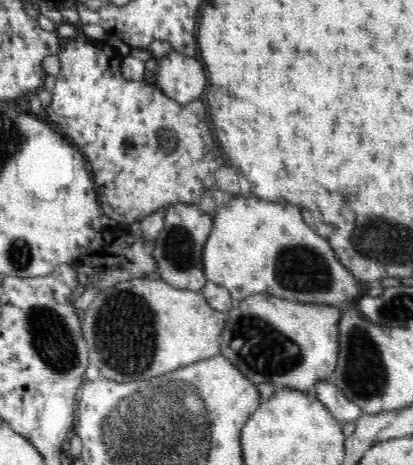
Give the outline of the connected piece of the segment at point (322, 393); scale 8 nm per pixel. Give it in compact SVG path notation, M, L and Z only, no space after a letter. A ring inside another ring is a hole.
M320 380L312 391L320 402L331 412L340 424L355 422L362 415L362 409L350 402L346 395L334 384Z

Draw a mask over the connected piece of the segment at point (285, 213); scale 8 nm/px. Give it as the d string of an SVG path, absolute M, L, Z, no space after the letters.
M256 196L226 197L212 218L212 231L202 250L204 275L208 281L227 288L235 303L248 296L265 293L304 304L346 306L361 294L362 282L357 282L348 267L336 257L330 244L318 236L300 216L300 210L288 202L266 202Z

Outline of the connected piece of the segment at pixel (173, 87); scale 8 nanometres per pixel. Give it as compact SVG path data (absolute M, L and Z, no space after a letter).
M173 49L167 55L164 55L162 58L156 60L156 83L168 99L173 99L177 102L177 104L189 104L192 102L192 100L194 100L194 98L200 98L200 96L202 96L202 92L204 92L204 88L206 88L206 72L204 72L204 68L200 66L200 62L198 62L198 60L194 60L194 58L188 58L188 56L184 56L183 54L180 54Z

